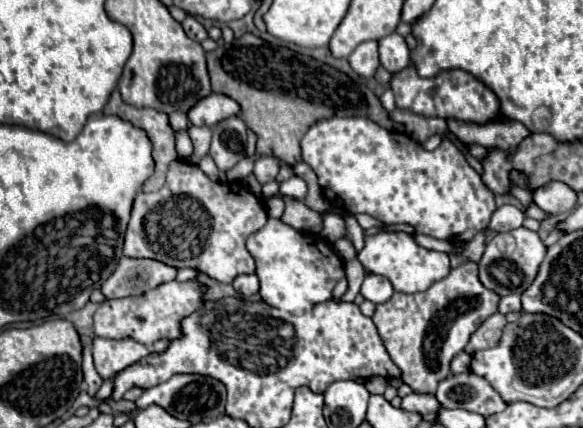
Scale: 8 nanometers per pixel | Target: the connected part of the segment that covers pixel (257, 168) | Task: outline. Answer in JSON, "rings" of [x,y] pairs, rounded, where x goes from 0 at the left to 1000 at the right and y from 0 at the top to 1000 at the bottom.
{"rings":[[[446,364],[436,383],[436,407],[446,430],[456,430],[473,416],[480,388],[484,388],[484,379],[473,364]]]}

